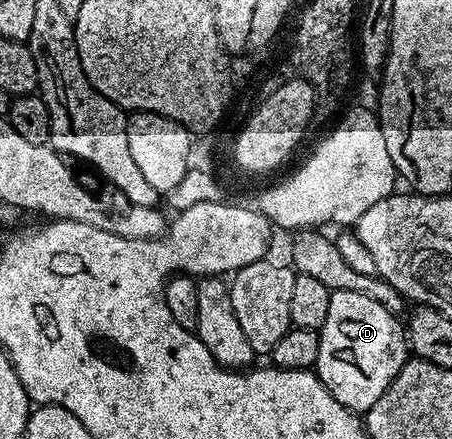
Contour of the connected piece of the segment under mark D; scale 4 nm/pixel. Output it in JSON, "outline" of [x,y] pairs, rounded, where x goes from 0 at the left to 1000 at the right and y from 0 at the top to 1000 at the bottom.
{"outline":[[[761,656],[735,663],[728,679],[728,718],[719,724],[719,743],[704,754],[706,795],[692,845],[723,882],[728,897],[737,897],[737,907],[774,938],[810,943],[825,916],[834,916],[834,907],[843,907],[843,897],[861,888],[861,870],[869,870],[869,861],[878,861],[883,845],[900,829],[905,786],[894,740],[883,727],[876,713],[852,706],[843,688],[816,679],[816,670],[790,670],[790,661]]]}

